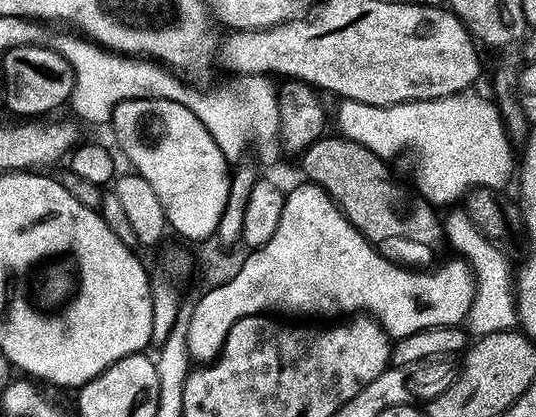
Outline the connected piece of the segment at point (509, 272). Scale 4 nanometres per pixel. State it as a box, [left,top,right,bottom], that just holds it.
[443,206,517,338]

